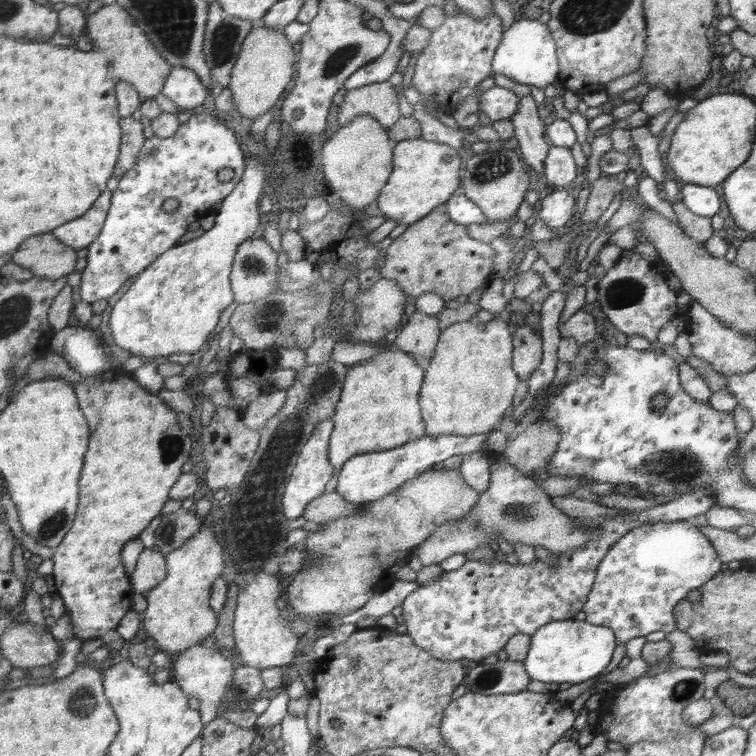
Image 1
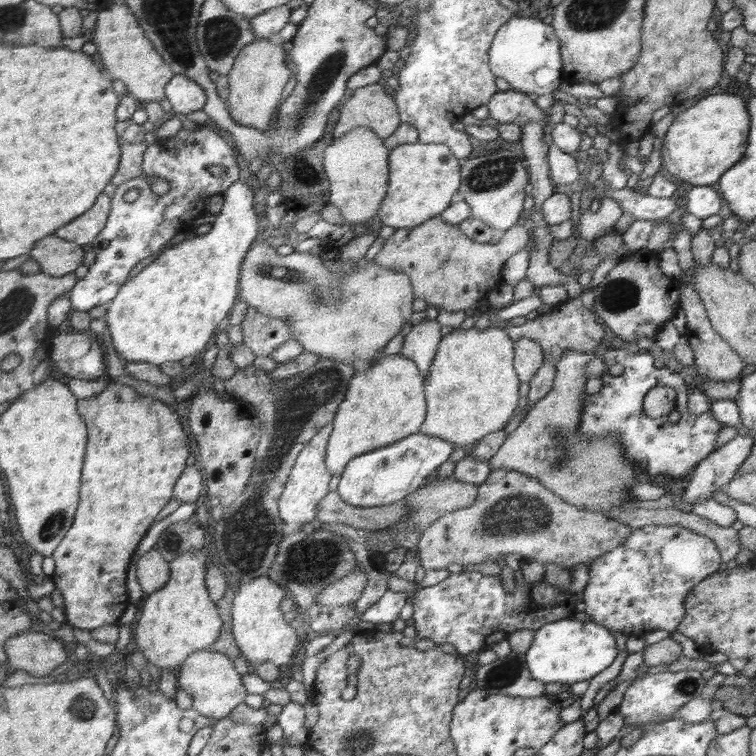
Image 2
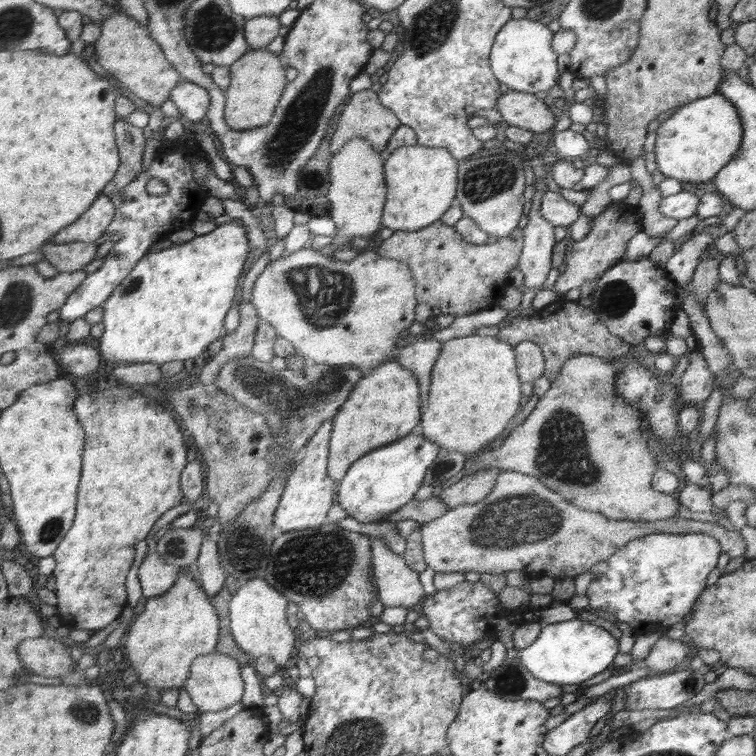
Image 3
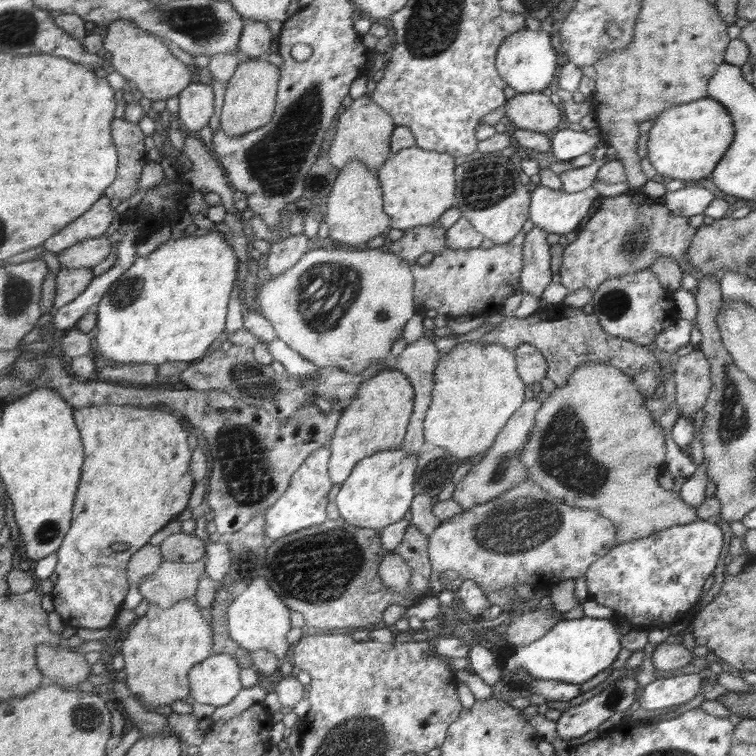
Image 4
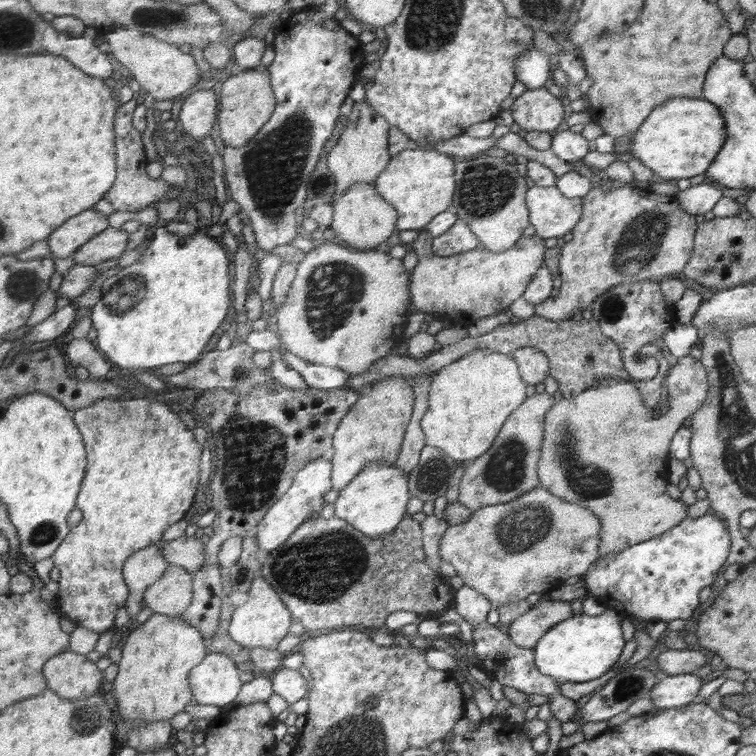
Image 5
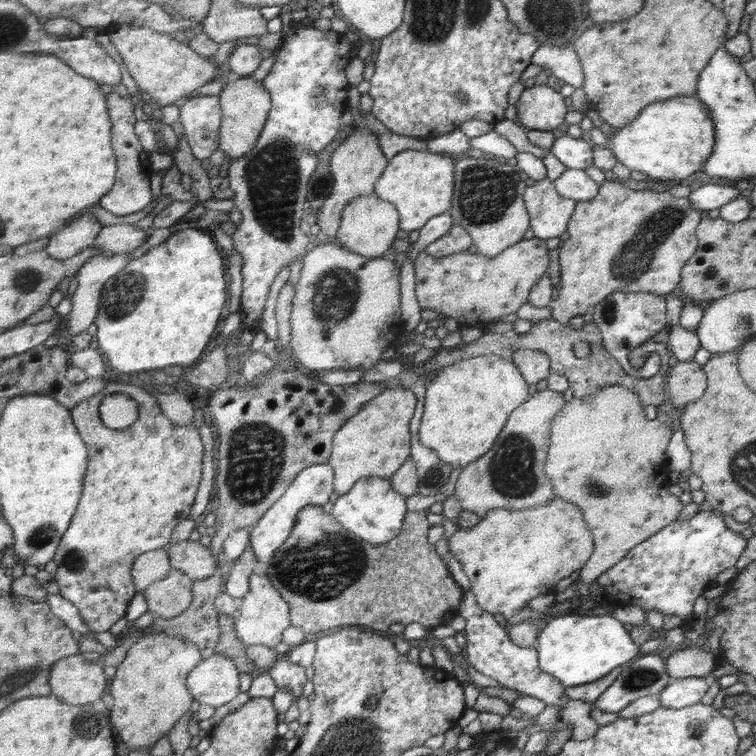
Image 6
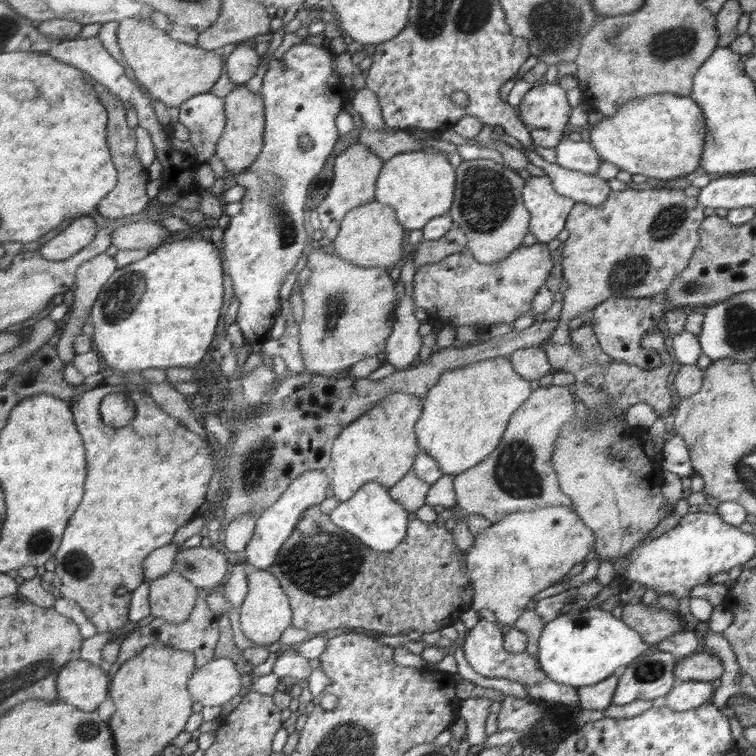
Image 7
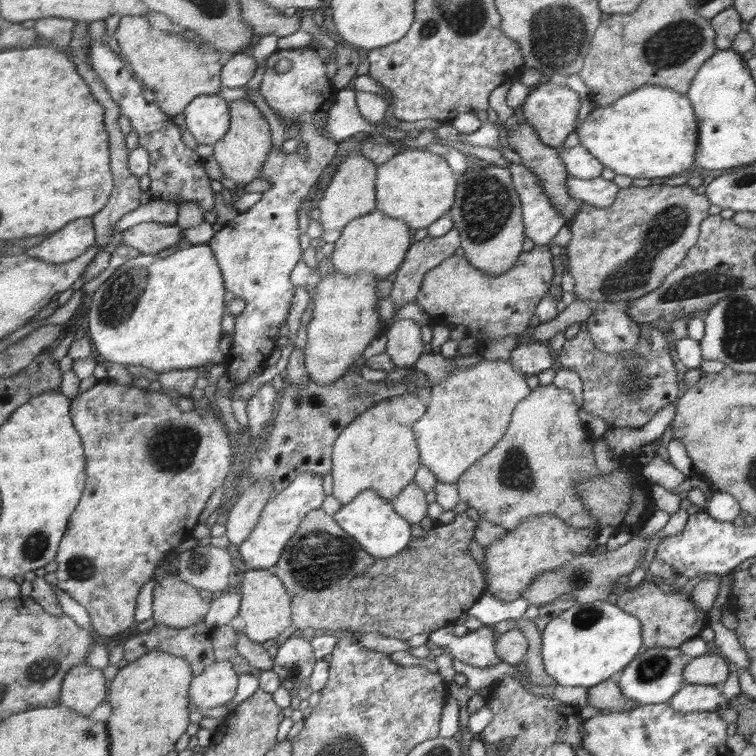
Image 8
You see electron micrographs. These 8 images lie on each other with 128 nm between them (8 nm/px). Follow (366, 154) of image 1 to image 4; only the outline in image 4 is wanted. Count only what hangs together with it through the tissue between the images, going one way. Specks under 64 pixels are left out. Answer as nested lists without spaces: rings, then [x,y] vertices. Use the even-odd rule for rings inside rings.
[[[354,159],[348,166],[339,170],[336,182],[328,195],[325,222],[329,237],[335,243],[364,245],[368,240],[390,230],[392,216],[382,210],[382,190],[376,170],[368,168],[360,159]]]

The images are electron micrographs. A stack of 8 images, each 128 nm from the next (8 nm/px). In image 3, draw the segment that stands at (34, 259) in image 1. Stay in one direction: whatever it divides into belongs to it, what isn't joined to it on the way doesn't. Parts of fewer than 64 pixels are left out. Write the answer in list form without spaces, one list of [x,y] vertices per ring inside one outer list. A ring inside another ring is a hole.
[[[52,240],[40,251],[45,255],[44,260],[50,261],[62,273],[76,272],[96,260],[98,246],[96,242],[58,244]]]

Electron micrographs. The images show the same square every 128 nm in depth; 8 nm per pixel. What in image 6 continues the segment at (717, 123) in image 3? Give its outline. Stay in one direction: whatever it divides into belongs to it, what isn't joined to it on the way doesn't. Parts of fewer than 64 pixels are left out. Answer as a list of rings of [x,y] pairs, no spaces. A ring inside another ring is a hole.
[[[692,95],[649,104],[630,124],[615,129],[612,139],[606,137],[606,148],[612,150],[617,162],[661,182],[677,183],[702,170],[716,146],[716,125],[709,105]]]

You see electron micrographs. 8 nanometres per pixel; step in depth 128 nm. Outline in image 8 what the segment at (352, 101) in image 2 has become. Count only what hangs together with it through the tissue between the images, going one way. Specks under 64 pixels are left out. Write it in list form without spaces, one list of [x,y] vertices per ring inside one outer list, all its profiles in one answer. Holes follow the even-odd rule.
[[[362,154],[348,155],[339,165],[317,208],[321,216],[319,222],[324,229],[321,239],[336,242],[342,229],[351,220],[376,210],[377,164]]]

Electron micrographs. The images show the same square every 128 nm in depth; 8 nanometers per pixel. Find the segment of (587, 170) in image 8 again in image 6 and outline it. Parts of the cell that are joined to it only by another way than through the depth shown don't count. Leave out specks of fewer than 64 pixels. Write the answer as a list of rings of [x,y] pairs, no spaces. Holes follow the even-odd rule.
[[[561,132],[556,135],[550,150],[568,169],[584,170],[592,166],[592,148],[586,136],[574,138]]]

